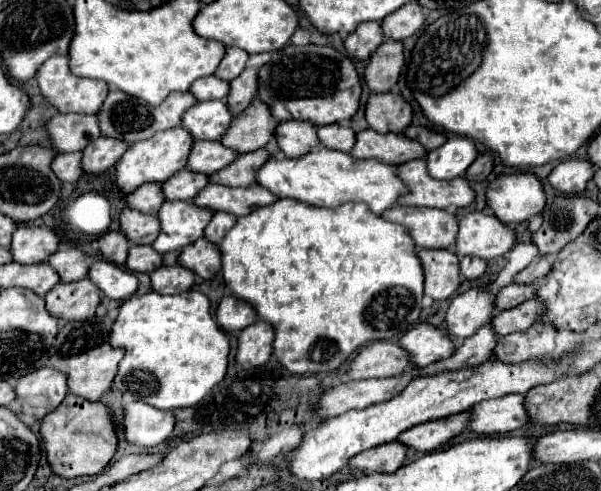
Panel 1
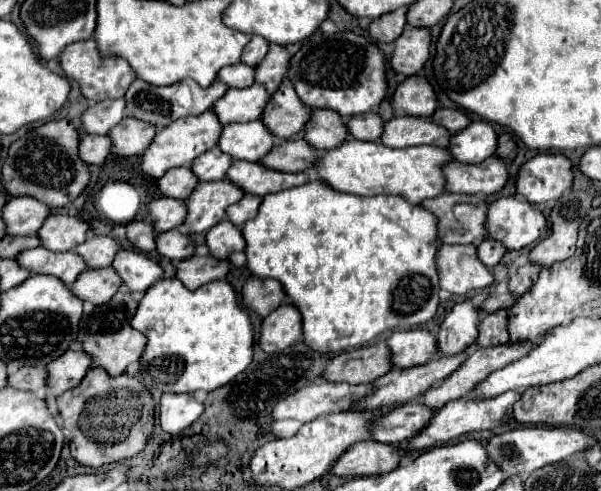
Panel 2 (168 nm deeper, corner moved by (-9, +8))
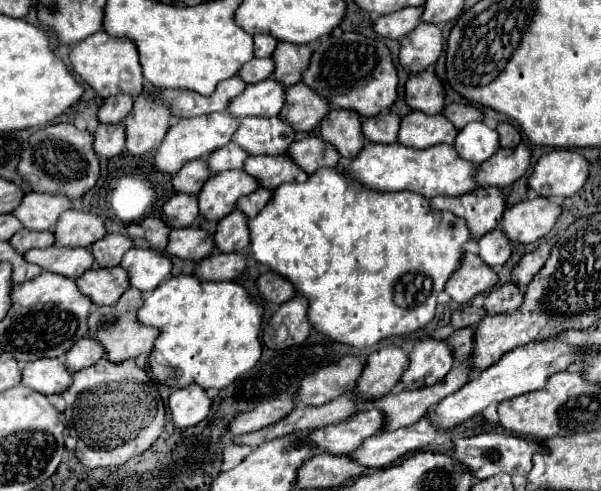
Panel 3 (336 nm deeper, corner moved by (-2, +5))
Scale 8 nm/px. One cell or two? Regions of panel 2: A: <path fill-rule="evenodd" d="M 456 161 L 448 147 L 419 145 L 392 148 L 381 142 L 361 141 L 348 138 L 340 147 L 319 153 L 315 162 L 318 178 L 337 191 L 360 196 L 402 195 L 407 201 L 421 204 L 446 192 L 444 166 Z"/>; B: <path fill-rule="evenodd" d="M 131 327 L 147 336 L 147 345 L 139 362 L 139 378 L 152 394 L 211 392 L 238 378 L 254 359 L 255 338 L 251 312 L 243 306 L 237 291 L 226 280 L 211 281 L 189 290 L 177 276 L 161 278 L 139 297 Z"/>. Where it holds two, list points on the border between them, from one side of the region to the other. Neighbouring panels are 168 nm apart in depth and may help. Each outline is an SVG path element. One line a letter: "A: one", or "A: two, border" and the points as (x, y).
A: one
B: one

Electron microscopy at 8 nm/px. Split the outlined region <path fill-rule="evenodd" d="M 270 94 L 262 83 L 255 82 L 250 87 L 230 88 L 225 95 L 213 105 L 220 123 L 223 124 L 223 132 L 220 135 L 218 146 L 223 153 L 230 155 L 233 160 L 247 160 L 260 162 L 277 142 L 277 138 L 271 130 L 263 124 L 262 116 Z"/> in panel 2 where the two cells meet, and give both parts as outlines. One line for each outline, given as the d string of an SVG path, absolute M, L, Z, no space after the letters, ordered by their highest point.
M255 82L250 87L230 88L213 105L217 118L223 126L262 120L270 94L262 83Z
M263 120L231 123L223 127L218 146L233 160L260 162L277 142Z

